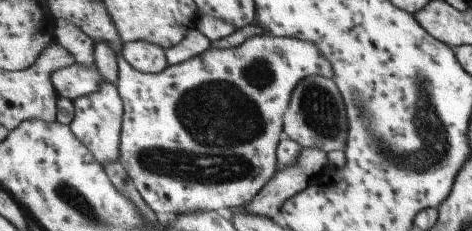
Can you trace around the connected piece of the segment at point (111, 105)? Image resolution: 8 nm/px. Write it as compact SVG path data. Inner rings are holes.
M106 79L98 92L74 100L76 112L70 126L72 132L88 147L102 166L111 165L120 161L123 153L123 114L125 112L123 98L120 96L119 87Z

